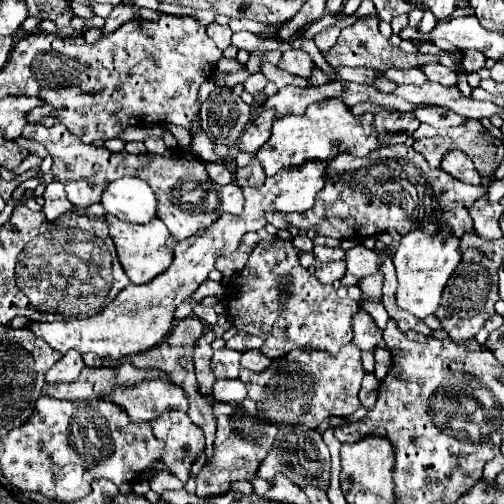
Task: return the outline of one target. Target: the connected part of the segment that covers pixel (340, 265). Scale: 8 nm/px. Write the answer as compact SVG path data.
M314 262L314 276L322 282L322 284L332 284L336 280L340 280L346 272L346 262Z

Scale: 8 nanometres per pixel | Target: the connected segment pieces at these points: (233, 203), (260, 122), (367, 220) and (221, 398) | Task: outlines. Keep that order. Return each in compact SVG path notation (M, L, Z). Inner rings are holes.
M26 124L24 138L40 142L52 156L52 174L54 180L66 186L66 196L76 208L88 208L90 204L100 202L106 186L124 176L134 176L148 182L158 196L158 218L168 226L170 236L176 240L186 240L194 232L208 228L224 212L240 214L244 208L244 194L238 184L218 186L210 182L204 164L188 150L168 148L164 154L128 154L128 152L110 152L108 148L96 148L92 144L82 144L64 124L42 126Z
M270 108L270 110L264 110L260 116L256 116L248 124L242 140L238 142L238 148L246 150L246 152L256 152L256 148L260 148L262 142L266 142L270 138L270 128L272 128L274 114L276 114L276 110Z
M404 144L378 148L368 156L340 152L338 158L330 160L330 172L334 172L334 178L330 176L330 180L326 180L326 188L318 192L314 208L302 214L288 214L288 220L298 228L306 228L308 232L314 232L318 236L330 236L336 240L354 240L354 236L368 238L386 232L388 228L396 228L402 236L412 230L422 230L424 234L438 234L442 230L442 224L448 224L450 232L460 238L464 232L472 230L472 220L468 214L470 206L476 198L486 194L484 186L468 186L460 180L454 180L440 168L430 168L422 154Z
M236 378L236 380L218 380L214 384L214 392L212 392L214 400L218 402L234 402L234 400L244 400L246 398L246 388L244 384Z

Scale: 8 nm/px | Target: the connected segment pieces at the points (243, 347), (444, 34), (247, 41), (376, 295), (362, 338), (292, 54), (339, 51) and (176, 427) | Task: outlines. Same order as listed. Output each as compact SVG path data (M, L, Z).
M238 332L234 338L230 338L226 342L225 347L238 350L238 352L246 352L246 350L260 348L263 345L263 340L256 336L250 336L246 332Z
M462 16L454 18L446 24L438 24L432 32L432 38L444 38L458 50L476 48L488 58L502 56L502 32L484 30L476 16Z
M238 32L238 34L232 34L232 44L236 48L244 48L248 52L254 52L254 50L288 50L290 48L290 42L276 42L276 40L260 40L258 36L250 34L250 32Z
M374 274L374 276L368 276L366 280L360 280L358 284L364 292L364 296L368 296L372 302L378 302L382 298L382 276L380 274Z
M364 296L358 300L360 310L352 320L352 330L354 330L352 342L358 344L360 350L374 350L382 342L382 330L376 326L374 318L362 308L362 304L366 304L366 302L368 300Z
M288 50L282 54L278 68L298 76L310 76L310 72L314 70L314 62L304 50Z
M372 14L372 16L366 16L362 20L358 20L356 24L344 28L338 36L338 42L324 54L324 58L328 60L328 64L332 68L344 68L344 66L352 66L352 68L358 68L358 66L364 66L364 68L372 68L372 70L378 70L378 72L386 72L388 68L402 68L402 70L408 70L408 68L416 68L416 66L424 66L424 64L430 64L430 62L438 62L436 56L432 54L406 54L402 52L400 48L394 48L378 30L378 18Z
M166 412L166 416L160 416L152 424L154 436L164 442L162 462L184 484L190 478L192 462L204 452L202 430L194 430L190 426L194 424L188 422L188 414L184 412Z

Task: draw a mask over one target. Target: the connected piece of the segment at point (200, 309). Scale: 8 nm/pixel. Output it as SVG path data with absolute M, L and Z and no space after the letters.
M202 302L194 306L194 316L198 316L206 324L216 324L216 312L214 312L214 308L206 308Z

